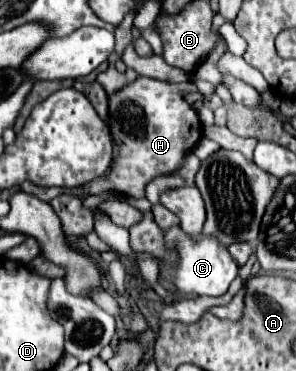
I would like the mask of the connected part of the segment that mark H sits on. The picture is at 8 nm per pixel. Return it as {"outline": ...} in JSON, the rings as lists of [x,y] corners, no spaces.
{"outline":[[[138,77],[118,93],[110,95],[110,131],[116,143],[120,143],[120,157],[108,177],[98,177],[86,187],[58,189],[58,187],[36,187],[24,183],[20,189],[42,201],[54,199],[58,193],[88,193],[96,195],[102,191],[120,191],[132,199],[144,199],[146,185],[160,175],[172,175],[182,167],[186,153],[200,141],[200,117],[198,111],[184,99],[186,91],[196,89],[194,83],[168,83],[150,77]]]}

